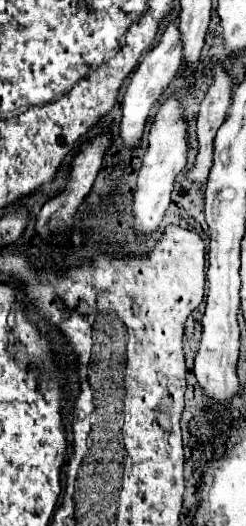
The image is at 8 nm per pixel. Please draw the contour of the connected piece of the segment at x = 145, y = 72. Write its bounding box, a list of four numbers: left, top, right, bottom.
[120,19,182,147]

